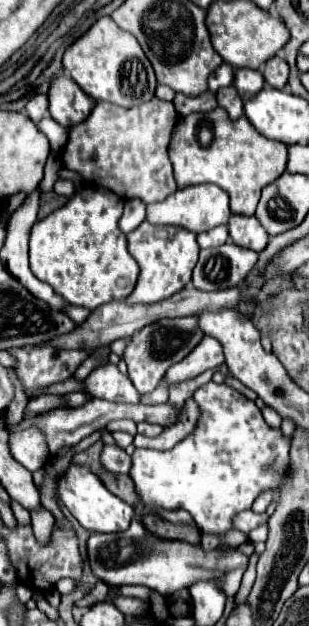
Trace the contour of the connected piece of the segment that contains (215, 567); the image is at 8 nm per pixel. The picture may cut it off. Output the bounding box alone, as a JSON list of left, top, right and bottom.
[88,517,248,597]

